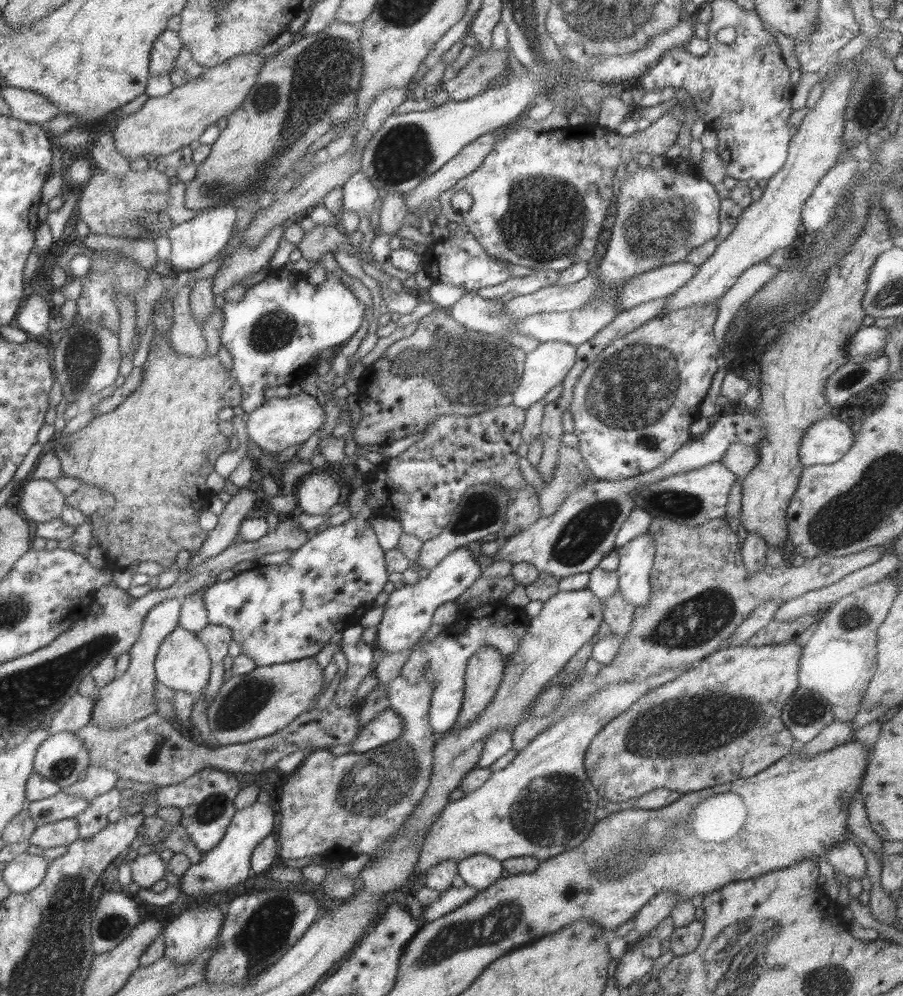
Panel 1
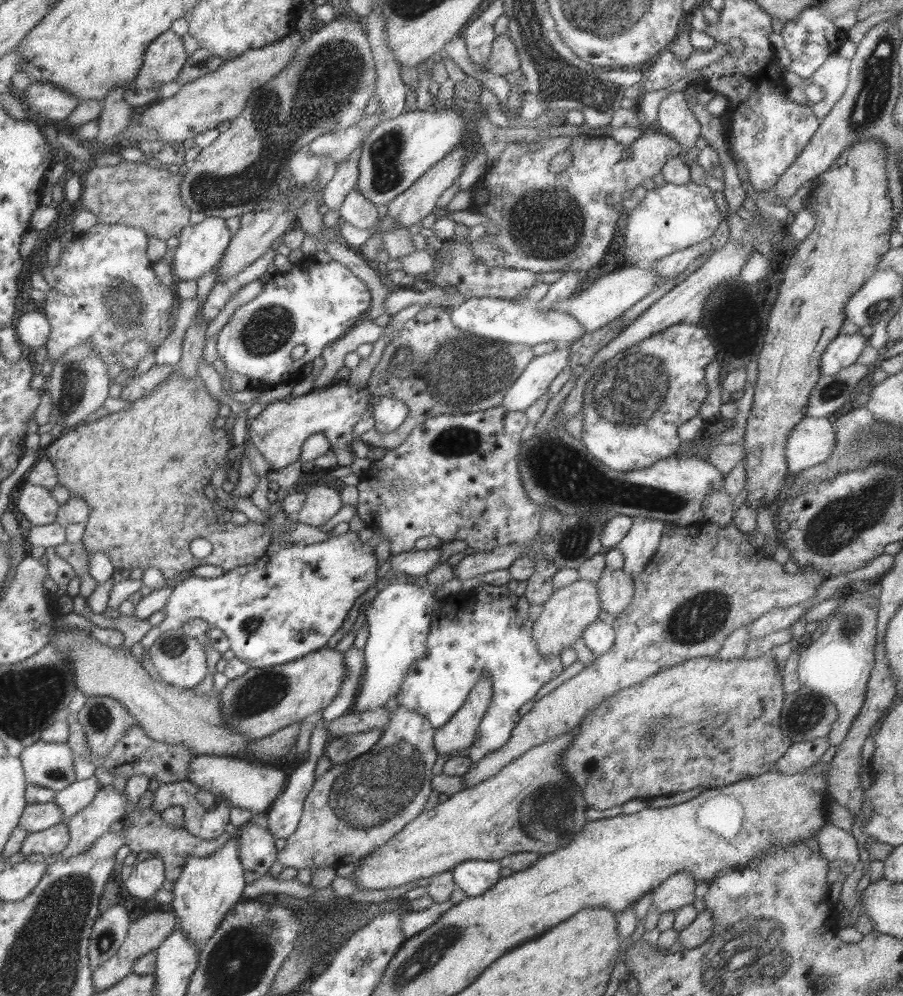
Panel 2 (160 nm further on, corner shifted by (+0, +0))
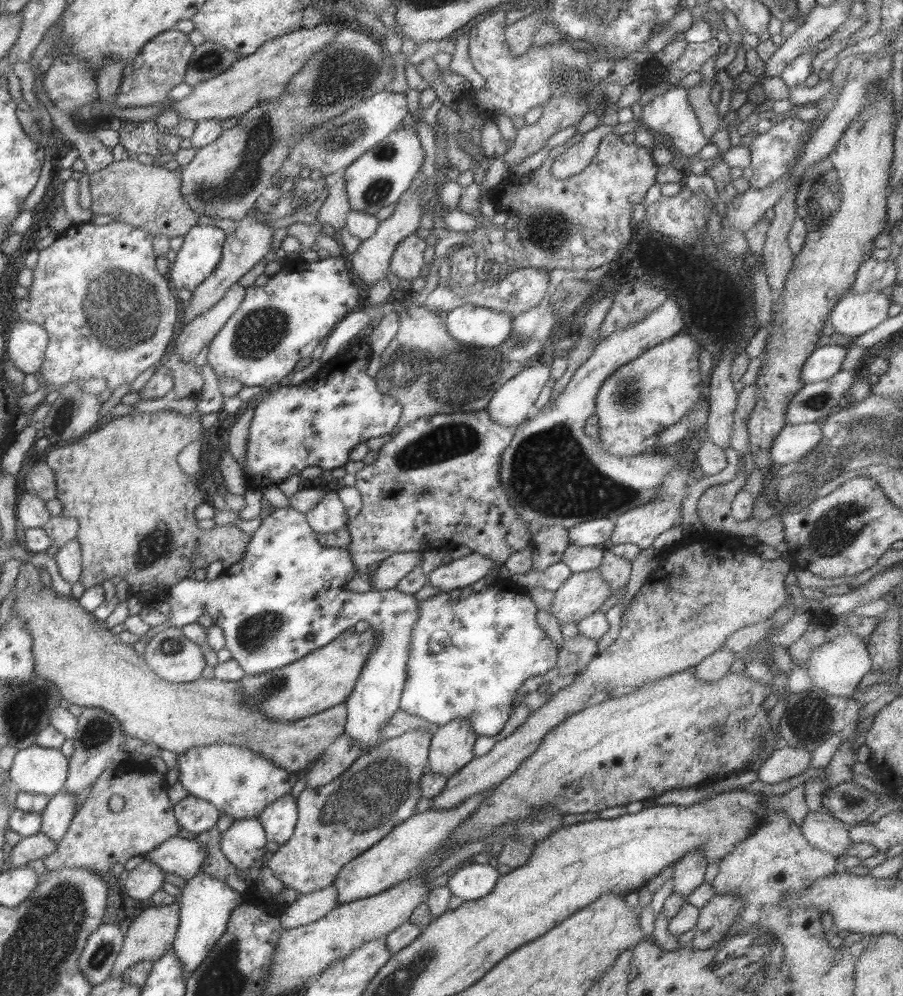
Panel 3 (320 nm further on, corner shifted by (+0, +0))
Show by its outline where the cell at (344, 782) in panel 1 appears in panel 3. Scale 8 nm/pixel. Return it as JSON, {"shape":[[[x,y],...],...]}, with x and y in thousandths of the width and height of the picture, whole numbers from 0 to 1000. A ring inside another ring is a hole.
{"shape":[[[480,729],[475,731],[475,736],[453,734],[429,744],[422,743],[413,754],[402,756],[367,785],[349,792],[338,791],[328,802],[329,823],[323,838],[297,858],[295,871],[317,892],[328,894],[331,899],[362,892],[382,867],[420,845],[421,841],[433,835],[435,829],[444,827],[458,816],[458,808],[466,800],[463,783],[474,768],[477,739],[482,734],[483,730]]]}

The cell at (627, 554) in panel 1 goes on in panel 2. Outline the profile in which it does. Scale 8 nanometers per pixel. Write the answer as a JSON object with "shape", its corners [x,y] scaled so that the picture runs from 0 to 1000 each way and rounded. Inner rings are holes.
{"shape":[[[702,521],[697,534],[682,546],[691,558],[689,571],[699,580],[709,575],[722,560],[732,543],[736,527],[730,521]]]}

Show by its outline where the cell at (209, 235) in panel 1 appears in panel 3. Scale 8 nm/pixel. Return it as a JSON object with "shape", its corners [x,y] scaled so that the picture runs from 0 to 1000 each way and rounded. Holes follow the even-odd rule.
{"shape":[[[213,227],[186,273],[190,291],[214,292],[245,262],[249,233],[238,227]]]}

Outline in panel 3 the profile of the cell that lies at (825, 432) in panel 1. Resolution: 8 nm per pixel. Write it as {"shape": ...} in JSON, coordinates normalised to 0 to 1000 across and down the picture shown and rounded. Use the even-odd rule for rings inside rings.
{"shape":[[[908,424],[870,426],[856,441],[853,450],[853,466],[872,466],[884,463],[909,440]]]}

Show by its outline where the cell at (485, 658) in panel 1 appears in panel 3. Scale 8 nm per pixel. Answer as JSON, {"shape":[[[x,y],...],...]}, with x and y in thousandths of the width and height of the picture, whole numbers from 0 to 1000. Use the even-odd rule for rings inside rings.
{"shape":[[[505,721],[483,730],[474,757],[475,775],[497,780],[524,761],[526,736],[518,721]]]}

